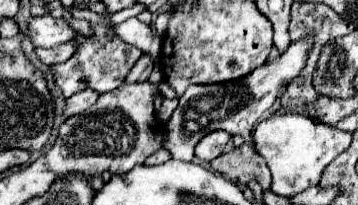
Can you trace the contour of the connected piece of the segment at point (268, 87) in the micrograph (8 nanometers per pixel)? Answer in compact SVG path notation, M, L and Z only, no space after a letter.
M311 35L293 42L285 50L285 54L279 56L275 62L259 66L247 78L241 78L237 82L211 84L211 86L189 86L185 94L179 98L179 106L175 108L171 120L167 122L163 148L171 152L171 158L189 162L189 152L193 152L197 142L213 130L239 132L239 136L249 140L251 128L255 126L255 122L263 118L265 110L269 110L273 102L277 100L277 90L285 88L299 74L299 70L303 70L313 42L314 37Z

